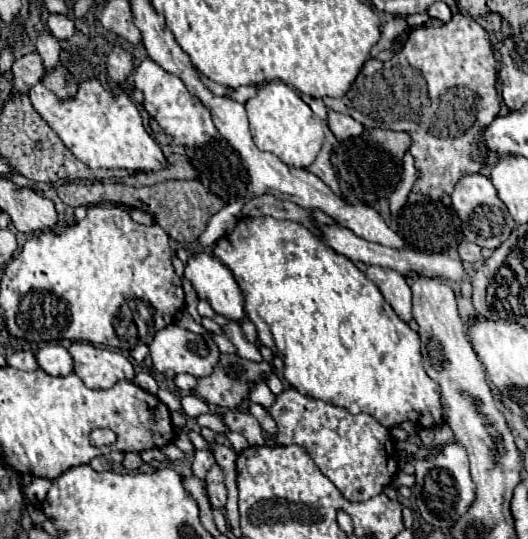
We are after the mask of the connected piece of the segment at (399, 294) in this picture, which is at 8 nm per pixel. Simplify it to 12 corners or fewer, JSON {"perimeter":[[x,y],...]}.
{"perimeter":[[368,267],[396,315],[412,321],[412,291],[400,273]]}

